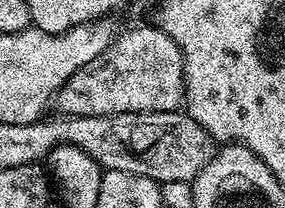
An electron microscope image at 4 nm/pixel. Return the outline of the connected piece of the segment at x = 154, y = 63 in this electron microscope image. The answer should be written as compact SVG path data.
M133 27L116 36L107 50L99 53L95 61L87 61L83 69L71 76L55 96L55 107L60 114L79 117L103 117L119 113L139 113L140 111L176 111L185 97L185 62L179 45L167 37L160 27Z

